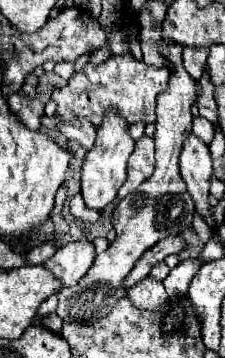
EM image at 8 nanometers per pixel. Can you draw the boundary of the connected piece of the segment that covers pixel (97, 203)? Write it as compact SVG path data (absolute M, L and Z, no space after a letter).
M110 112L110 116L106 116L102 126L98 128L96 144L86 154L86 160L82 166L82 198L86 208L102 212L108 204L114 202L120 186L126 180L126 162L132 150L134 150L134 140L128 134L128 124L124 120L118 120L116 114Z

